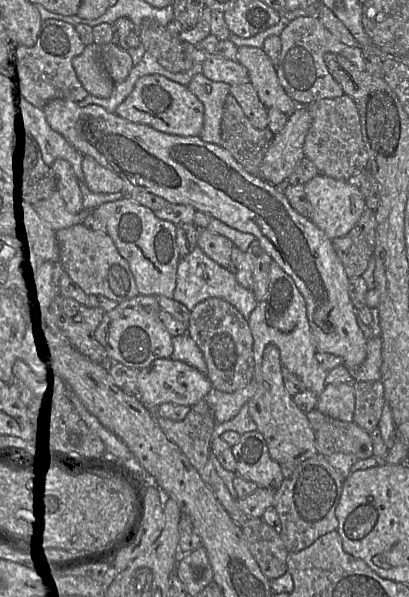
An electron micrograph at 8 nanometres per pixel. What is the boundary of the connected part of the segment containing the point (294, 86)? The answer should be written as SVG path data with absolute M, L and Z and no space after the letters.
M299 16L288 22L279 34L281 51L275 66L280 85L298 106L307 106L321 98L335 98L344 91L329 72L324 55L337 53L360 70L365 70L363 51L359 46L349 46L336 38L316 16Z

